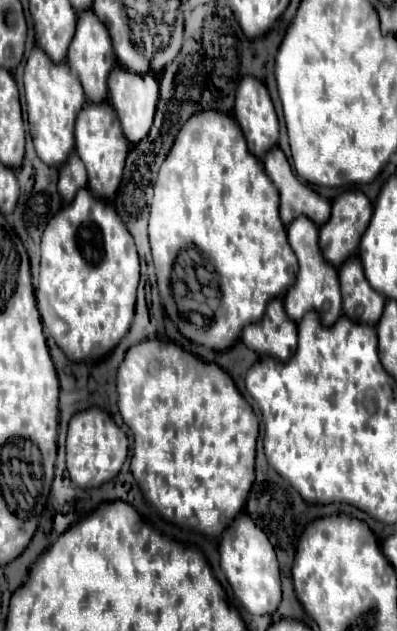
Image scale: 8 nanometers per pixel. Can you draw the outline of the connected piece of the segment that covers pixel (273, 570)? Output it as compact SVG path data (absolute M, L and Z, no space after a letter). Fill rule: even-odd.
M241 513L227 533L221 537L219 545L221 569L241 605L251 615L273 615L281 603L281 579L279 579L279 563L275 557L275 549L267 541L267 535L247 517Z

